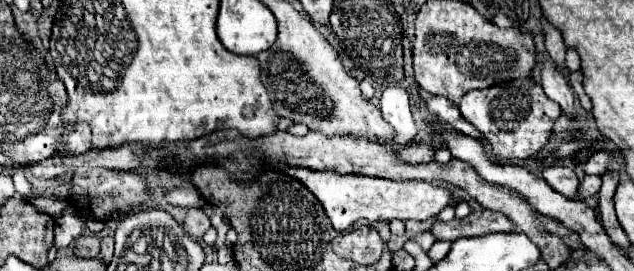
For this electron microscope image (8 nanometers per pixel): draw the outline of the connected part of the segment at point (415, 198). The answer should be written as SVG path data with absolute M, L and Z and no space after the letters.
M278 168L278 172L286 172L300 184L304 184L324 206L332 226L338 232L344 232L358 220L428 220L438 216L452 200L452 194L444 188L438 188L430 182L414 180L414 182L394 182L386 178L372 176L354 176L354 174L338 174L338 172L318 172L310 168Z

